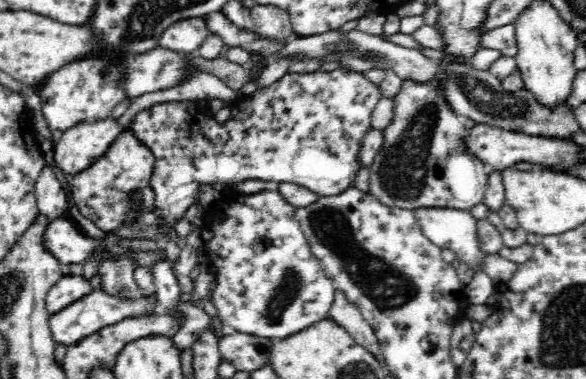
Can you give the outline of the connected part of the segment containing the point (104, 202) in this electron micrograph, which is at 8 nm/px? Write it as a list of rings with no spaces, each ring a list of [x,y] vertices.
[[[125,128],[94,164],[70,177],[71,196],[80,214],[106,233],[137,220],[142,210],[142,198],[133,200],[131,196],[149,186],[154,160],[150,147],[142,145],[134,132]]]

